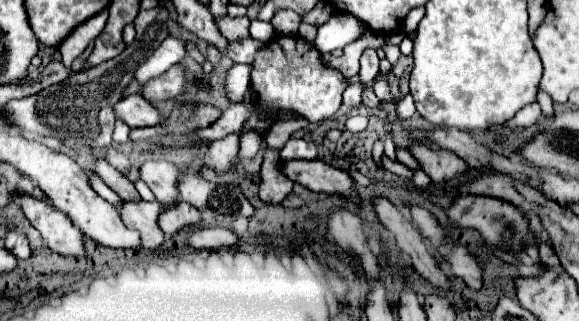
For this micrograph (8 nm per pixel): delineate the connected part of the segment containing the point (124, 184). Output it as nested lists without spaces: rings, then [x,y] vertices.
[[[97,158],[97,160],[95,160],[95,168],[97,168],[99,178],[101,178],[113,192],[117,192],[125,202],[137,202],[137,200],[141,200],[141,196],[139,196],[139,192],[135,190],[133,182],[131,182],[129,178],[121,176],[115,168],[111,168],[105,158]]]

